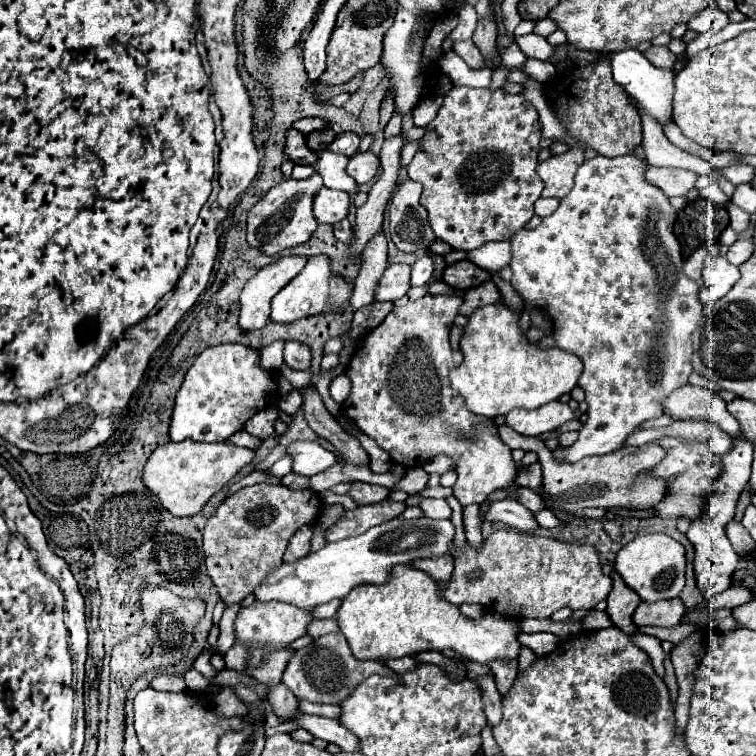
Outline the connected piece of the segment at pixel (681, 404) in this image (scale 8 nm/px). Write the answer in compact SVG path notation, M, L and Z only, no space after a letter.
M683 385L675 389L663 401L665 413L677 415L681 419L709 419L719 425L731 437L745 437L737 425L737 419L727 411L727 403L713 391L695 385Z

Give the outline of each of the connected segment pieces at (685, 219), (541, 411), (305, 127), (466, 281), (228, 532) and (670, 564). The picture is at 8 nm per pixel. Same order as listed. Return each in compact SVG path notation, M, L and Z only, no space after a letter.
M699 195L695 201L689 201L681 211L677 211L677 219L673 223L673 235L681 245L683 261L703 243L717 243L727 225L729 213L725 207L713 205L703 195Z
M551 401L535 411L513 409L511 413L507 413L507 425L513 427L517 433L531 435L531 437L559 429L571 419L575 419L573 411L569 409L569 405L561 401Z
M303 117L303 119L297 119L293 125L293 128L303 133L303 135L307 135L315 129L321 129L321 127L327 127L327 121L321 119L321 117Z
M459 261L459 263L447 265L443 269L441 277L443 277L443 283L447 283L455 291L465 291L465 289L471 289L471 287L481 285L487 279L491 279L485 269L477 267L471 261Z
M257 483L227 497L209 517L203 531L205 565L225 607L241 603L265 579L269 569L281 565L293 533L303 525L313 525L319 513L321 499L311 489L293 491L281 483Z
M663 533L639 535L615 555L615 571L621 575L625 585L641 597L641 601L653 603L673 599L685 585L685 549L681 543Z

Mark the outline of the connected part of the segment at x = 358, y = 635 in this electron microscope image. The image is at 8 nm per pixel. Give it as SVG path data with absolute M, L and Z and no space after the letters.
M395 565L395 567L391 569L391 573L389 573L389 581L385 581L383 585L361 585L361 587L353 589L353 591L341 601L341 607L339 607L339 611L337 611L337 623L339 623L341 633L345 635L345 639L347 639L347 643L349 643L349 649L353 651L353 655L355 655L357 659L389 659L389 657L399 659L399 657L415 655L415 653L421 653L421 651L433 651L433 649L435 649L435 651L445 651L445 649L453 649L453 651L457 651L461 657L469 657L469 659L475 661L475 663L487 665L487 663L491 663L491 661L513 661L513 659L519 657L519 649L521 649L521 645L519 645L519 641L517 641L519 623L517 623L515 619L507 619L507 617L501 617L501 615L497 615L497 613L487 613L487 615L483 615L481 619L475 619L475 621L473 621L473 619L467 619L467 617L459 611L459 605L447 603L447 601L439 595L437 583L435 583L425 571L413 569L411 565Z

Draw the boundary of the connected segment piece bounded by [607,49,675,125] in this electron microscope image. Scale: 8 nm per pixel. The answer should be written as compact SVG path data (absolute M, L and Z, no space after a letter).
M623 49L623 51L615 51L607 55L609 63L611 63L611 71L613 71L613 81L619 83L625 93L629 93L633 99L637 99L651 117L655 117L661 125L673 121L673 79L675 73L669 69L659 69L653 67L649 61L645 61L645 55L639 53L637 49Z

